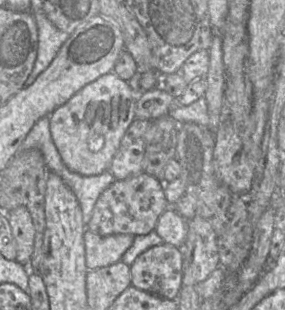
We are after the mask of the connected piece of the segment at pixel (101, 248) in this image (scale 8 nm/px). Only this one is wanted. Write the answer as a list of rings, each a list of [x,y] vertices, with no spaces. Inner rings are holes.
[[[86,229],[84,243],[88,271],[122,261],[122,256],[131,247],[133,241],[134,236],[130,234],[100,236]]]

